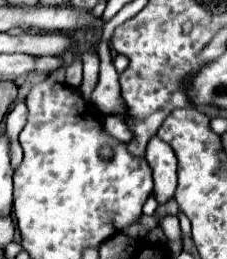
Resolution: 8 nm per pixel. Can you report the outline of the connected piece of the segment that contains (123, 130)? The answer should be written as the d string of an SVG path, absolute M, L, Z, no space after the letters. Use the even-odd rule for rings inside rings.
M107 115L103 117L103 127L107 129L107 133L111 133L113 137L117 137L119 141L133 141L133 131L129 129L129 125L125 123L123 117L115 117L115 115Z

